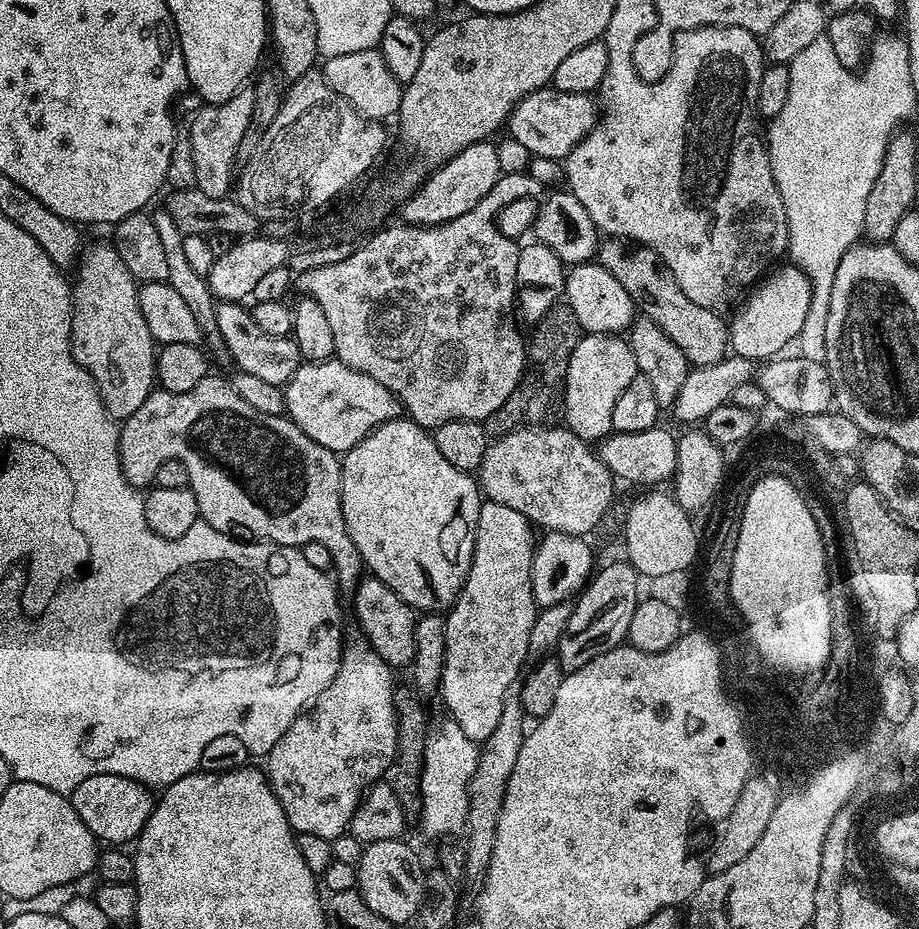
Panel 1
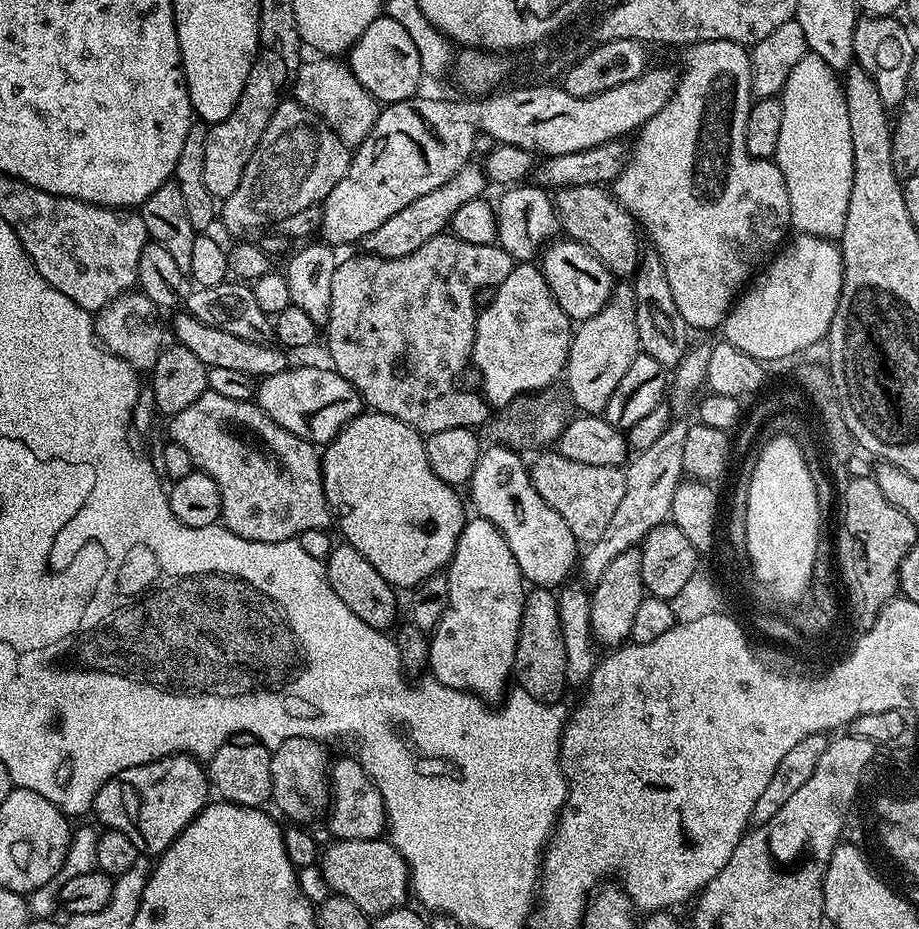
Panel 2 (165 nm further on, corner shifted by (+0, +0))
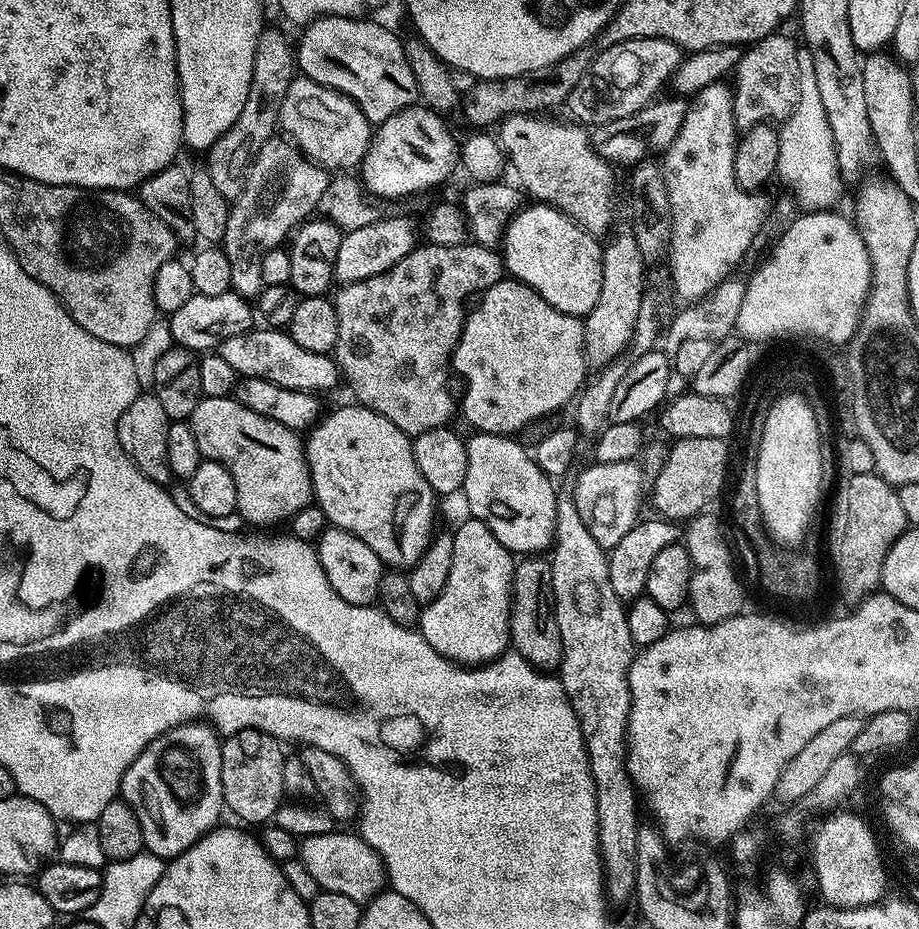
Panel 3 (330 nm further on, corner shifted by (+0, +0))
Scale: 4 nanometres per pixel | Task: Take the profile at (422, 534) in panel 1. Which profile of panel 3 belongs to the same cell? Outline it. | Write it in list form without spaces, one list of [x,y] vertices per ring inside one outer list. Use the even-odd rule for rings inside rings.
[[[359,402],[351,403],[345,408],[334,409],[328,417],[325,415],[307,433],[306,451],[308,469],[312,475],[312,495],[326,514],[329,525],[346,530],[366,542],[366,546],[378,554],[381,565],[392,570],[411,570],[432,541],[432,523],[436,520],[438,497],[432,491],[430,482],[422,478],[418,462],[414,462],[409,436],[398,430],[390,418],[382,418],[382,414]]]

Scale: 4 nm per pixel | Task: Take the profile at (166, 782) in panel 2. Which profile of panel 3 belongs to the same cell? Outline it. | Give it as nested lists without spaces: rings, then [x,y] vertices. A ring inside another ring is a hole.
[[[211,723],[179,724],[149,742],[142,750],[142,754],[134,758],[134,762],[120,780],[120,796],[132,807],[134,814],[138,814],[138,822],[144,835],[144,847],[149,853],[152,851],[156,855],[153,857],[178,857],[221,823],[220,812],[225,811],[222,794],[221,743],[221,737]]]

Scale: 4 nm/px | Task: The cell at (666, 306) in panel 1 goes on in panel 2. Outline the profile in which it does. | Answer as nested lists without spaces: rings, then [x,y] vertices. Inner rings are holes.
[[[569,184],[555,189],[556,218],[563,235],[585,244],[616,278],[628,278],[640,265],[642,247],[636,241],[638,225],[607,187],[598,184]]]

